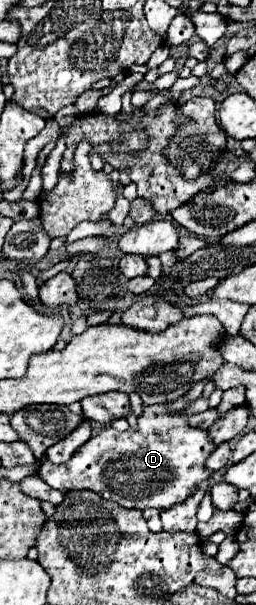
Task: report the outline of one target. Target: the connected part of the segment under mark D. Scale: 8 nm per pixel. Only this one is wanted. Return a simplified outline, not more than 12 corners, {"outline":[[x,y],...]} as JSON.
{"outline":[[183,395],[143,405],[39,477],[127,509],[169,509],[211,477]]}

